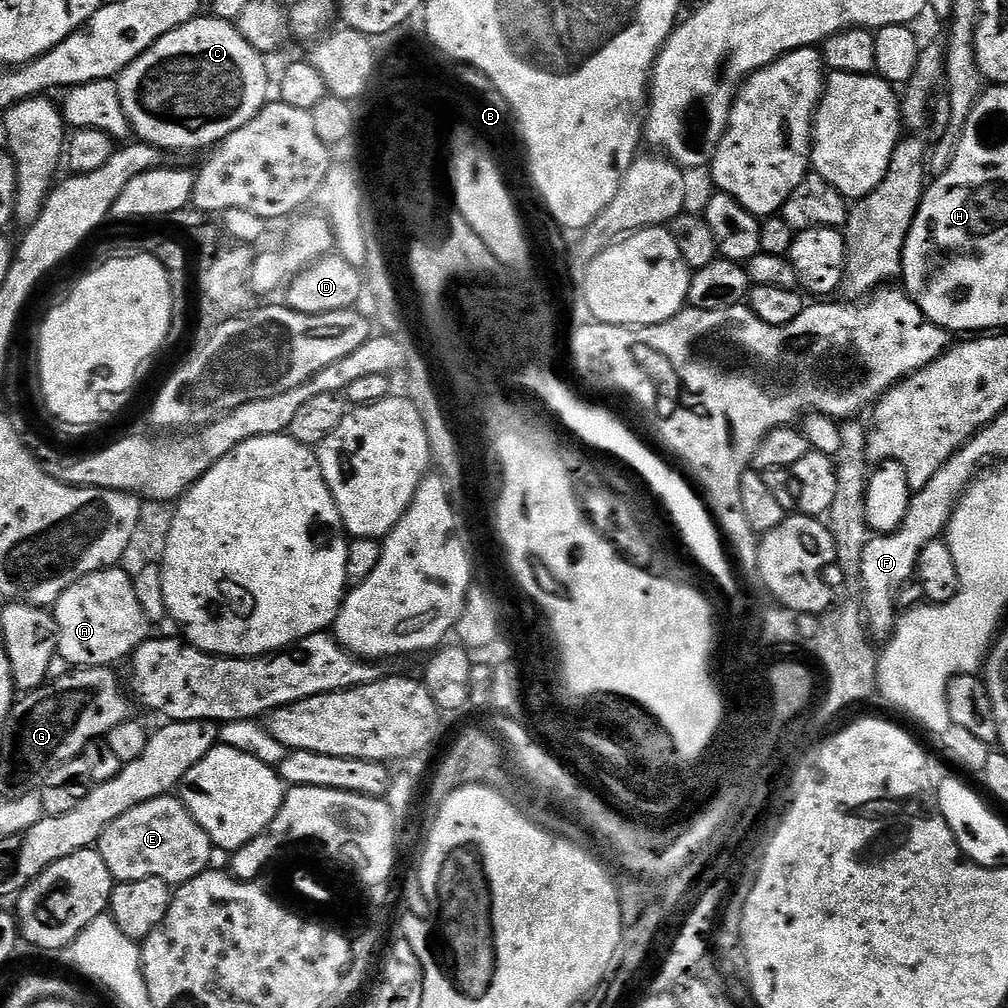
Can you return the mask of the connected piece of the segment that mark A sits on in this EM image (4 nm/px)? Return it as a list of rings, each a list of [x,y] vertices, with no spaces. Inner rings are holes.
[[[123,567],[102,568],[73,579],[67,590],[56,599],[54,615],[56,618],[56,650],[72,668],[103,668],[116,666],[119,660],[127,661],[139,644],[149,639],[150,621],[134,594],[133,577],[123,572]]]

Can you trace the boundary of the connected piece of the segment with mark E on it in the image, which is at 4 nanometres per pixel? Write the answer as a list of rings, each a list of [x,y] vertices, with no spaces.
[[[175,795],[150,798],[130,810],[126,814],[118,814],[106,830],[102,830],[100,839],[94,845],[96,851],[102,854],[102,862],[110,870],[113,881],[116,884],[126,882],[142,882],[142,878],[162,878],[162,882],[173,886],[179,886],[190,882],[190,878],[198,878],[198,874],[209,871],[214,853],[214,845],[210,834],[198,826],[196,819],[190,814],[190,810]]]

